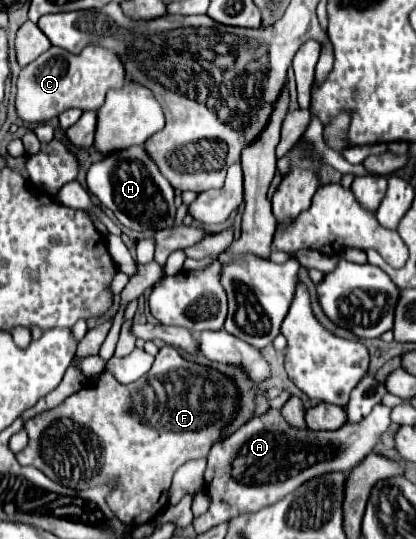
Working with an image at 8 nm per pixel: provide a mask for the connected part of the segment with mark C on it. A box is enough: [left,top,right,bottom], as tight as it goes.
[17,46,125,122]

